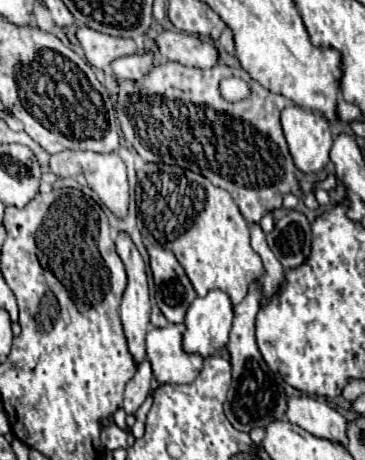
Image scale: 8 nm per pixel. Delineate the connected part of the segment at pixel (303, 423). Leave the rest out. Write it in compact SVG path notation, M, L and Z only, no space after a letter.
M288 397L286 417L300 429L310 431L316 437L332 439L340 443L346 441L346 419L330 405L314 397Z

